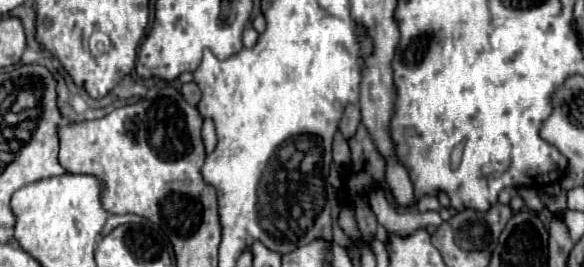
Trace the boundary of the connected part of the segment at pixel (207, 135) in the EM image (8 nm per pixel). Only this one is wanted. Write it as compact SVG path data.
M204 121L204 125L202 125L202 141L204 141L206 153L212 153L214 147L216 147L216 129L212 127L212 121Z

